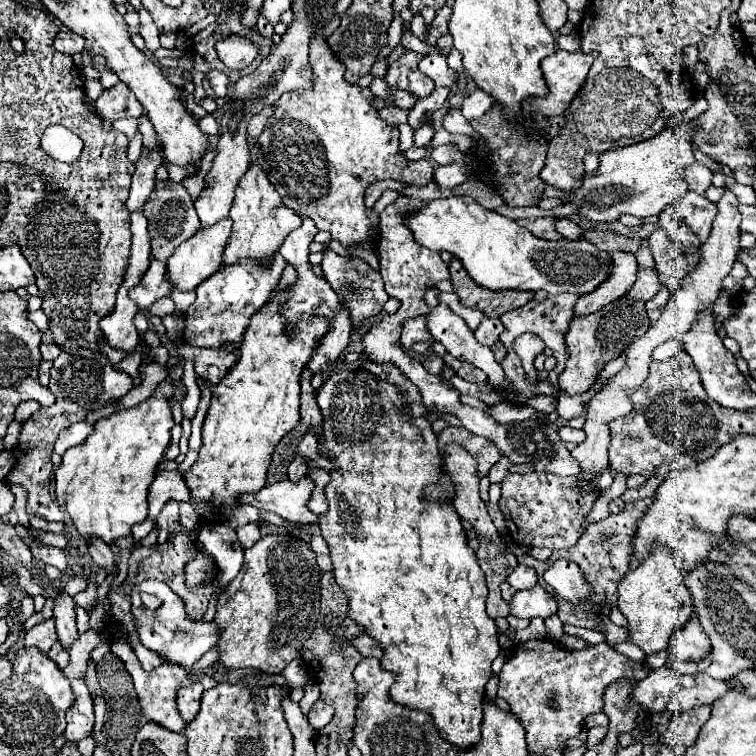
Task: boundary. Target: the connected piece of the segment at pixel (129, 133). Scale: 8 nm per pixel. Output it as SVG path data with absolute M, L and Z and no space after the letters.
M128 117L128 119L118 119L118 121L114 123L114 129L122 131L128 139L132 139L132 137L138 133L138 125L140 125L140 119Z

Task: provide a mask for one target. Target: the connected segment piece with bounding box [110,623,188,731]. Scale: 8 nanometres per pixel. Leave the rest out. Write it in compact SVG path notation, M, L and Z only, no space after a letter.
M116 623L116 633L114 633L114 639L110 643L110 649L124 661L128 673L132 675L132 681L136 683L134 689L136 689L136 695L138 695L138 701L140 701L140 707L146 715L148 721L156 721L158 725L164 725L166 729L170 731L184 731L184 721L180 721L180 713L176 709L176 691L178 687L182 685L182 681L188 677L188 669L180 669L180 665L168 665L168 663L162 663L160 667L156 667L154 671L146 673L140 665L140 661L136 659L136 653L134 649L128 645L128 641L124 641L124 637L120 637L122 631L122 625Z

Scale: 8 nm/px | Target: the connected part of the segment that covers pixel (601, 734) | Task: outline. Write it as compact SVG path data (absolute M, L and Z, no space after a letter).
M590 727L586 747L596 747L606 737L606 727Z

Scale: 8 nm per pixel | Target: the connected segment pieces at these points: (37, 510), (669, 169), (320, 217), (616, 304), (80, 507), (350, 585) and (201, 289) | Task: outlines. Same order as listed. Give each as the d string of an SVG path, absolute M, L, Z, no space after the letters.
M78 349L76 353L60 353L54 359L54 367L50 371L48 389L54 393L56 403L52 407L40 407L30 419L30 427L22 427L18 447L14 449L16 469L10 473L12 483L20 483L28 491L28 515L42 517L46 521L62 521L60 505L52 495L52 447L58 433L70 427L76 421L84 421L86 415L94 409L104 407L110 401L122 399L132 389L132 377L108 361L108 357L100 351Z
M682 121L678 127L666 127L652 139L606 151L600 155L598 171L592 175L586 173L582 187L574 191L574 199L564 197L562 193L558 193L558 197L576 203L580 207L580 215L590 223L616 221L622 213L630 213L640 219L658 215L666 205L674 203L688 191L684 169L696 161L692 151L692 137L696 131L696 121Z
M316 35L310 45L310 61L312 69L312 89L294 89L282 93L276 101L276 111L258 137L264 159L268 163L268 179L282 195L282 201L294 209L298 215L314 219L316 227L328 231L332 239L340 241L344 247L352 243L362 243L368 239L368 231L378 227L378 215L372 209L366 209L362 203L364 189L380 179L398 179L412 185L426 185L432 179L432 165L422 161L410 161L398 149L398 129L380 119L378 109L374 109L374 95L368 87L352 85L344 81L344 67L336 57L332 57L332 49L326 45L326 37Z
M628 295L612 301L612 305L606 305L604 309L598 309L596 313L590 313L588 317L574 317L570 321L568 333L566 333L566 345L568 345L568 361L562 371L560 389L576 395L586 393L598 375L598 371L604 367L606 361L622 355L622 351L638 337L642 337L648 329L648 313L644 301L632 301Z
M164 379L148 401L100 419L84 443L62 455L62 463L54 475L56 499L70 513L76 531L88 545L94 539L114 545L114 541L128 537L132 527L148 517L150 483L164 459L174 427L168 405L172 393L172 381Z
M348 365L344 369L330 373L328 379L322 383L322 387L318 389L316 401L318 401L320 413L324 417L324 423L322 423L324 445L320 445L320 447L328 449L328 459L336 465L332 471L328 471L330 483L324 487L324 495L328 497L330 507L328 507L328 513L320 515L318 525L322 529L326 543L328 543L328 549L330 549L330 557L332 557L334 573L336 573L336 583L342 587L342 591L350 599L348 615L352 619L356 619L366 629L366 633L382 645L382 649L384 649L382 667L398 675L396 683L390 687L392 699L400 705L430 713L434 717L434 723L436 723L440 735L444 735L450 743L454 743L458 747L470 747L470 745L478 743L478 739L480 739L484 685L486 685L488 675L490 675L490 665L500 653L498 627L496 627L494 619L490 619L486 613L484 603L486 603L488 589L486 589L484 573L476 561L474 549L468 547L468 535L462 527L462 521L460 521L456 509L452 507L450 501L428 501L428 497L424 497L424 485L432 485L432 481L440 481L440 465L442 465L442 457L440 457L436 433L432 431L432 423L428 421L426 415L420 415L420 417L408 415L406 413L408 405L402 401L402 391L398 389L398 385L380 381L380 377L372 377L372 373L364 373L364 369L360 365Z
M276 253L276 257L272 257L272 265L252 265L252 261L238 261L236 265L226 265L224 269L202 281L196 287L198 299L184 315L184 343L212 349L224 347L228 343L240 343L244 329L248 327L250 315L260 309L270 293L276 289L286 265L288 263L284 261L284 257Z

